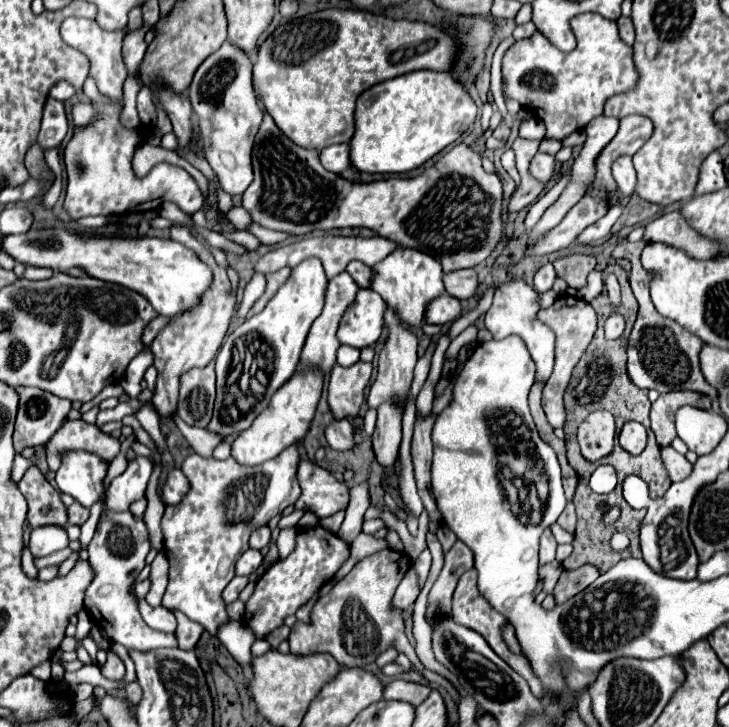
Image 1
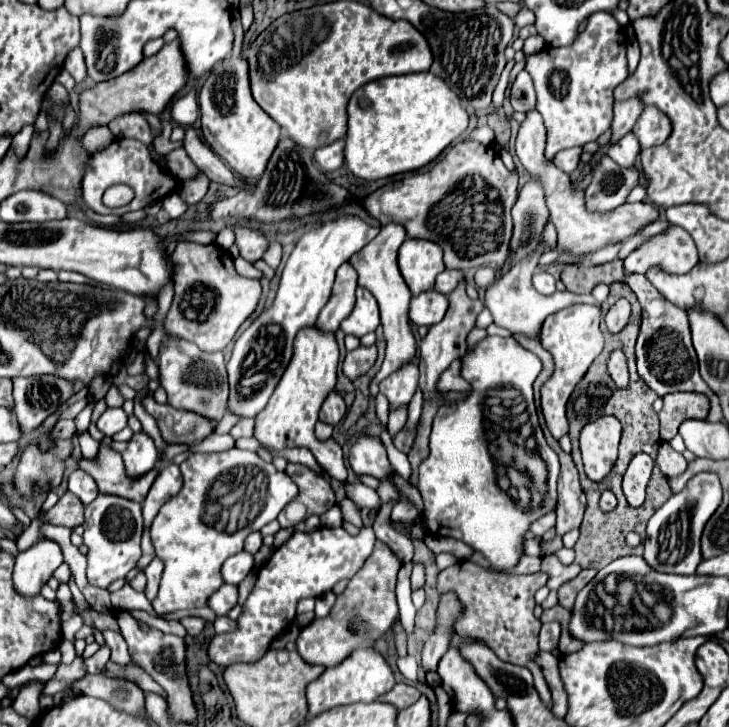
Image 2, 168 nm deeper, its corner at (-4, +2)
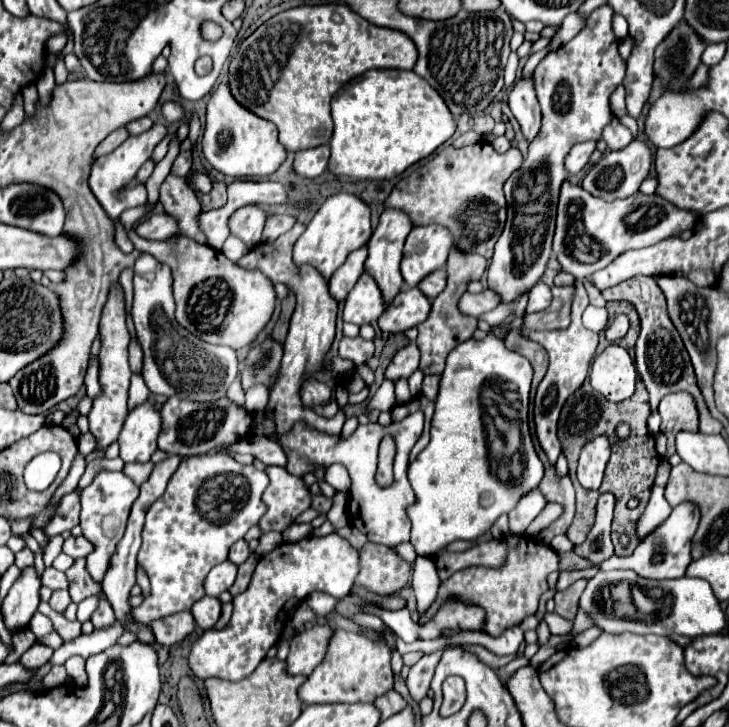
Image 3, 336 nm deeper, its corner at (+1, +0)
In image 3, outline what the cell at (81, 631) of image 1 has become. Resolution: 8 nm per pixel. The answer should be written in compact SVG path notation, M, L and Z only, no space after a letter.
M71 656L65 662L67 674L77 682L77 686L87 686L87 672L85 672L85 660L81 656Z

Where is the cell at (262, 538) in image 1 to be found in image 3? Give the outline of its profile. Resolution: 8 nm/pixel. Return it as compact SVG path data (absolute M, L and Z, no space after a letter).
M239 540L239 542L235 542L233 546L231 546L231 552L229 552L229 562L233 562L233 564L243 564L245 560L247 560L247 556L249 556L249 546L247 546L247 542L245 540Z

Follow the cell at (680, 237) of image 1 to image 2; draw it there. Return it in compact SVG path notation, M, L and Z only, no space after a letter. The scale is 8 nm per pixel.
M670 224L666 230L656 234L652 242L644 242L644 246L632 250L624 260L624 268L638 274L644 274L650 266L660 266L670 274L686 274L696 264L698 254L692 236L676 224Z

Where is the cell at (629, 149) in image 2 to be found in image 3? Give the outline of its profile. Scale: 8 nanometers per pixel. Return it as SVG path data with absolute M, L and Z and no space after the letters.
M613 116L611 122L607 124L607 128L603 130L603 140L607 142L609 150L621 150L633 140L633 136L631 136L629 128L623 126L617 116Z

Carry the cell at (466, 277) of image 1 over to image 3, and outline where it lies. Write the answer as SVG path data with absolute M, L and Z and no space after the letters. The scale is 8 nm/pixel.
M441 268L439 272L431 272L431 276L427 276L427 280L423 280L423 284L419 284L419 290L429 300L433 300L437 294L443 292L445 282L447 282L447 272L445 272L445 268Z

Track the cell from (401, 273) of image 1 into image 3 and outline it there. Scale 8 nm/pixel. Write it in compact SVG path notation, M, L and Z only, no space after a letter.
M415 226L405 242L401 260L401 274L413 288L427 274L445 266L449 250L453 246L451 232L443 226Z

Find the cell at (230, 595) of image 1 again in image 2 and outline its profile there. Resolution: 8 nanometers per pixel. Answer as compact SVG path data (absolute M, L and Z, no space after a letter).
M224 584L220 590L216 590L216 594L210 596L210 608L218 614L224 616L228 614L238 602L238 586L232 584Z

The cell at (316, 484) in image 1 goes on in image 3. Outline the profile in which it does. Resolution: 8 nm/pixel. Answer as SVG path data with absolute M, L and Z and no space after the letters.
M267 466L269 486L263 492L267 512L259 520L261 532L283 532L303 510L311 506L311 494L303 480L291 476L281 466Z

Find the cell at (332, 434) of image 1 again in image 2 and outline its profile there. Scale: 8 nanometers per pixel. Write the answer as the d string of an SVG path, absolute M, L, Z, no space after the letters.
M330 392L322 404L322 410L320 410L320 420L324 424L330 424L330 426L338 426L340 420L346 416L346 404L342 400L340 394L336 392Z

